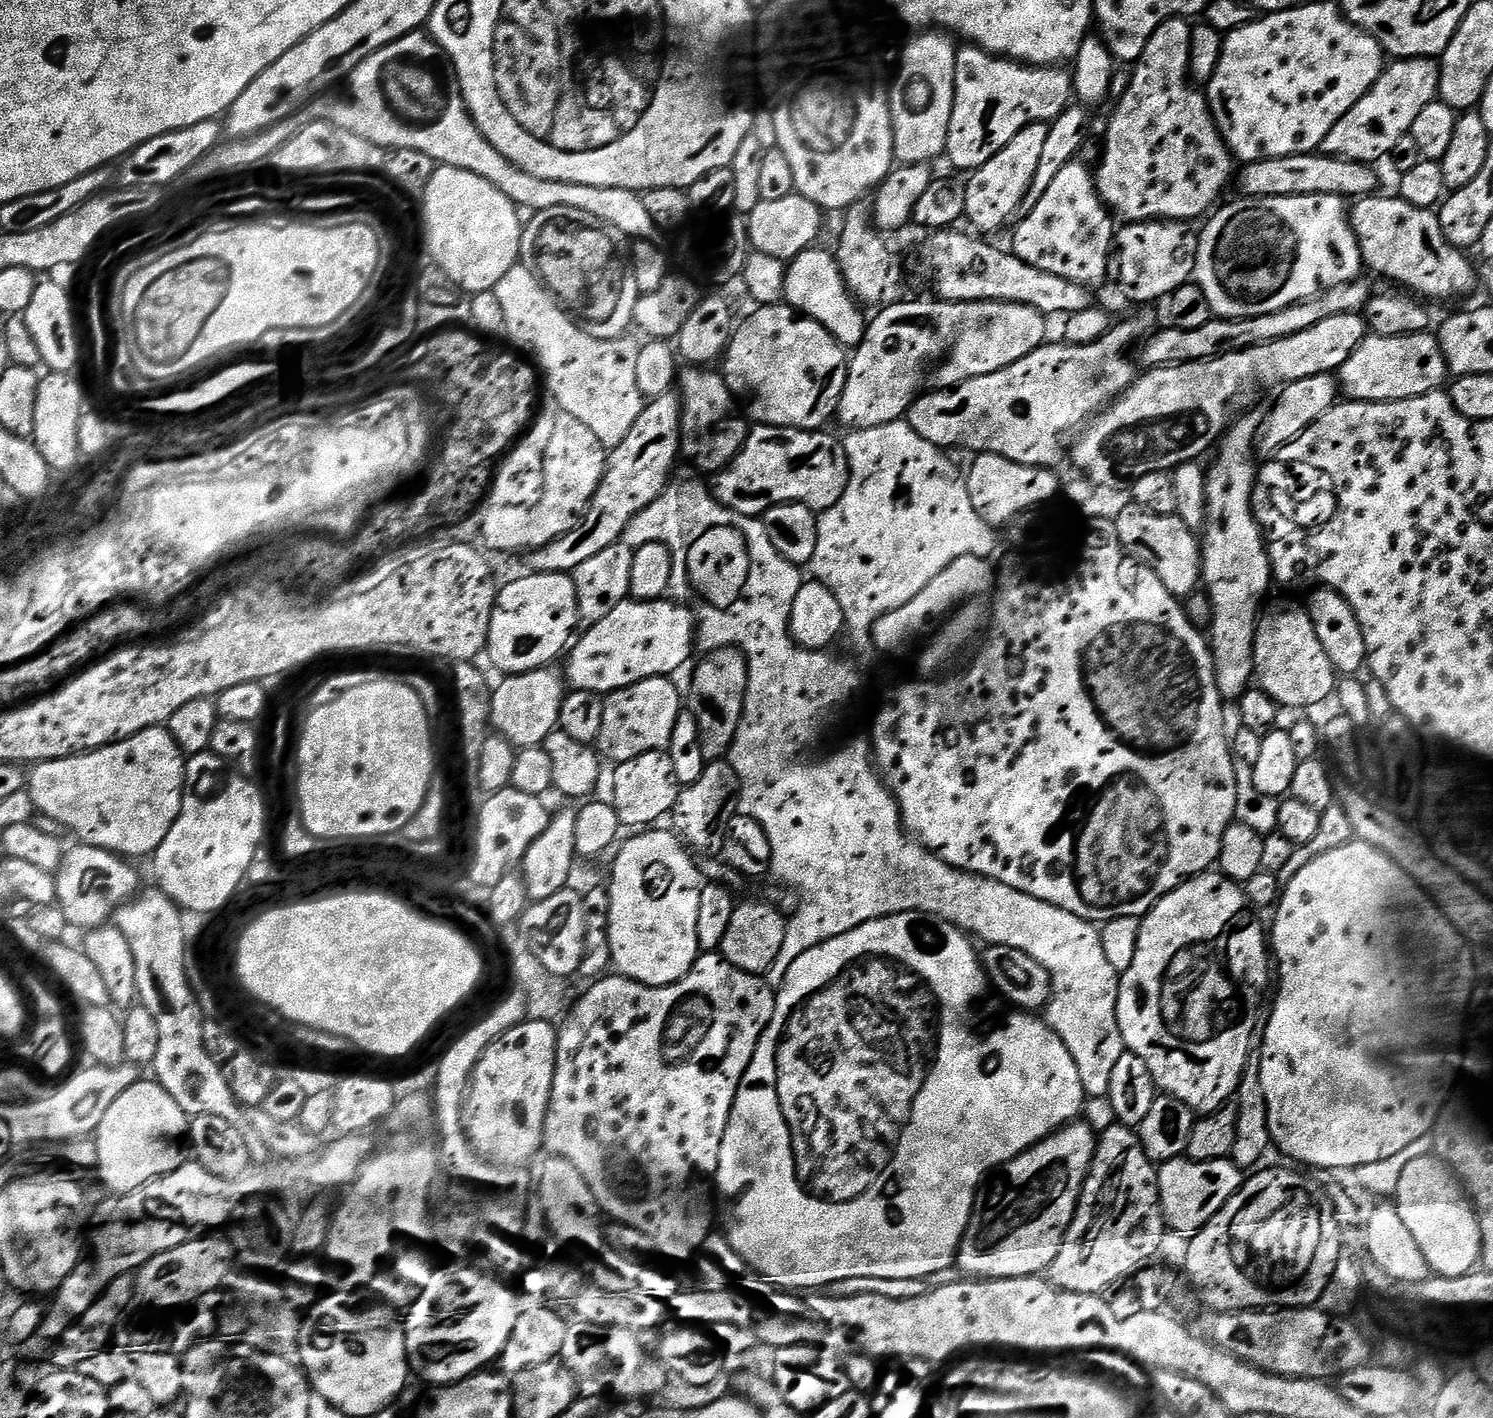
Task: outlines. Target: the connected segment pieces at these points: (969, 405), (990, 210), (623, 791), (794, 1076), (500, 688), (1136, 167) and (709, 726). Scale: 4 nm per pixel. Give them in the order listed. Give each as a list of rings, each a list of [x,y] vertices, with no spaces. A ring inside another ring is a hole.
[[[1140,310],[1137,316],[1132,316],[1129,320],[1124,320],[1121,324],[1118,322],[1111,325],[1111,331],[1103,333],[1099,338],[1092,338],[1089,344],[1048,344],[1049,342],[1041,343],[1039,346],[1033,347],[1026,354],[1026,358],[1018,358],[1018,362],[1014,362],[1010,366],[1006,366],[1002,370],[998,370],[994,374],[986,374],[978,378],[970,378],[966,382],[957,384],[955,388],[942,388],[934,392],[926,392],[919,396],[918,399],[912,401],[911,408],[906,413],[908,425],[913,428],[918,434],[922,434],[922,438],[926,438],[928,442],[936,445],[938,448],[945,450],[953,450],[952,448],[969,448],[972,454],[998,454],[1005,456],[1010,462],[1018,462],[1026,466],[1034,466],[1035,468],[1051,468],[1059,469],[1059,464],[1064,460],[1064,435],[1067,432],[1075,433],[1077,430],[1083,429],[1097,414],[1104,411],[1113,400],[1116,400],[1125,390],[1131,388],[1138,379],[1138,371],[1132,365],[1132,360],[1127,356],[1128,347],[1137,340],[1143,341],[1157,331],[1158,323],[1151,316],[1151,311]]]
[[[1032,123],[1024,127],[990,162],[984,163],[967,177],[965,183],[967,223],[981,228],[976,229],[981,233],[996,232],[1011,216],[1013,218],[1017,215],[1017,208],[1038,170],[1039,158],[1048,139],[1049,130],[1049,125],[1044,123]]]
[[[667,751],[638,754],[630,762],[615,765],[616,773],[612,776],[612,797],[610,803],[615,808],[621,825],[628,830],[644,830],[655,820],[660,820],[671,813],[679,798],[682,785],[674,774],[674,765]]]
[[[907,912],[871,920],[849,932],[840,932],[838,938],[830,938],[818,946],[808,948],[806,954],[791,957],[792,965],[784,976],[784,985],[776,992],[774,1018],[770,1026],[766,1026],[754,1050],[754,1058],[740,1083],[740,1092],[734,1098],[731,1122],[726,1126],[726,1134],[722,1134],[722,1150],[718,1154],[718,1170],[714,1181],[719,1203],[720,1200],[724,1203],[724,1212],[732,1219],[726,1228],[727,1238],[751,1271],[760,1272],[772,1278],[786,1290],[824,1290],[827,1289],[824,1288],[827,1284],[836,1284],[839,1280],[924,1280],[927,1276],[936,1276],[939,1272],[944,1272],[948,1267],[956,1264],[956,1253],[960,1251],[960,1243],[966,1234],[968,1223],[971,1222],[978,1207],[980,1183],[984,1179],[985,1181],[989,1179],[988,1172],[995,1173],[1018,1154],[1033,1148],[1040,1140],[1045,1140],[1051,1132],[1057,1131],[1065,1122],[1075,1121],[1079,1117],[1076,1115],[1084,1108],[1086,1093],[1082,1078],[1078,1074],[1078,1066],[1070,1050],[1066,1050],[1062,1038],[1058,1038],[1058,1034],[1053,1032],[1043,1019],[1035,1020],[1024,1012],[1007,1012],[988,993],[990,980],[986,975],[985,965],[976,957],[976,948],[971,942],[973,943],[961,929],[955,928],[950,922],[937,920],[934,916],[927,916],[925,912]]]
[[[545,666],[542,668],[532,668],[529,672],[518,672],[515,674],[505,675],[504,681],[498,683],[492,690],[492,728],[500,731],[510,743],[513,749],[522,748],[539,748],[543,745],[544,740],[552,732],[557,731],[560,723],[560,711],[562,710],[562,702],[566,695],[566,684],[560,676],[555,672],[555,667]]]
[[[1173,18],[1162,22],[1154,34],[1150,34],[1150,42],[1146,42],[1146,50],[1142,50],[1139,60],[1135,61],[1132,72],[1132,81],[1128,84],[1128,89],[1120,96],[1120,101],[1116,104],[1116,109],[1112,112],[1112,117],[1108,120],[1108,133],[1104,136],[1104,157],[1100,160],[1100,169],[1095,169],[1094,179],[1096,189],[1100,192],[1104,203],[1117,217],[1121,216],[1121,221],[1135,222],[1137,220],[1178,220],[1181,222],[1196,222],[1196,219],[1205,212],[1211,213],[1217,207],[1220,195],[1224,192],[1224,187],[1228,183],[1233,183],[1234,157],[1232,151],[1226,146],[1226,142],[1220,137],[1218,126],[1212,117],[1212,111],[1208,105],[1208,97],[1203,91],[1192,88],[1188,81],[1188,67],[1192,64],[1192,28],[1187,19]]]
[[[717,648],[703,658],[692,676],[690,711],[697,720],[702,754],[711,762],[727,757],[738,734],[748,689],[748,658],[739,648]]]

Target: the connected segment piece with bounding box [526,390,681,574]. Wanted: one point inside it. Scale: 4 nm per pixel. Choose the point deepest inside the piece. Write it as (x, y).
(638, 468)

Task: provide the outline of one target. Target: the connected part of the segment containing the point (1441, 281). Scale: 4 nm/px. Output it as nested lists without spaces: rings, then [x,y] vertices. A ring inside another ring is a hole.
[[[1396,194],[1379,196],[1357,199],[1356,209],[1350,212],[1352,230],[1360,242],[1363,267],[1368,272],[1377,272],[1401,284],[1404,287],[1401,289],[1432,300],[1452,300],[1477,291],[1477,269],[1474,266],[1472,269],[1471,262],[1464,257],[1467,255],[1442,234],[1439,215],[1433,209],[1414,206]]]

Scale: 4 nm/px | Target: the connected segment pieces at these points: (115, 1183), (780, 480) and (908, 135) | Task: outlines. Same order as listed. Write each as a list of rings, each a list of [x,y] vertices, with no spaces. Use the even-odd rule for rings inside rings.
[[[141,1078],[126,1094],[121,1094],[106,1110],[102,1122],[94,1134],[94,1143],[98,1150],[98,1162],[96,1163],[95,1175],[100,1175],[100,1180],[109,1189],[109,1193],[117,1196],[125,1195],[127,1192],[138,1190],[152,1179],[168,1175],[178,1170],[186,1163],[186,1153],[190,1148],[190,1117],[184,1113],[182,1106],[166,1094],[161,1084],[152,1078]]]
[[[762,424],[753,427],[747,438],[744,440],[744,446],[741,448],[739,454],[728,463],[726,468],[721,472],[715,473],[714,480],[716,480],[716,488],[714,484],[714,492],[718,497],[721,504],[726,508],[732,508],[736,512],[740,512],[743,516],[754,516],[757,518],[763,517],[765,512],[776,504],[804,504],[807,508],[811,508],[813,512],[819,514],[824,512],[830,506],[834,506],[838,502],[838,498],[842,498],[842,494],[846,494],[846,486],[850,482],[850,462],[848,455],[844,449],[843,443],[839,439],[835,440],[834,437],[828,433],[828,430],[809,430],[807,428],[772,428],[768,424]]]
[[[924,30],[904,48],[900,56],[900,69],[896,81],[891,81],[888,105],[892,115],[892,154],[897,165],[931,165],[945,155],[950,134],[950,114],[954,114],[954,94],[956,93],[957,45],[952,45],[953,37],[943,30]]]

